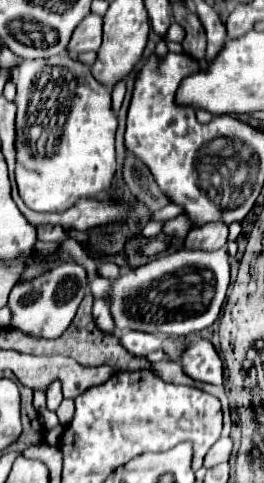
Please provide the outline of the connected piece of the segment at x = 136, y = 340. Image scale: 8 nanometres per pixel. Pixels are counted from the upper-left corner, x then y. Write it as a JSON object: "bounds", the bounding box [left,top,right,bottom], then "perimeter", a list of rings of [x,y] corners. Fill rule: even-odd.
{"bounds":[120,332,162,358],"perimeter":[[[126,332],[120,336],[120,344],[134,356],[144,358],[148,352],[162,348],[162,336],[146,332]]]}

